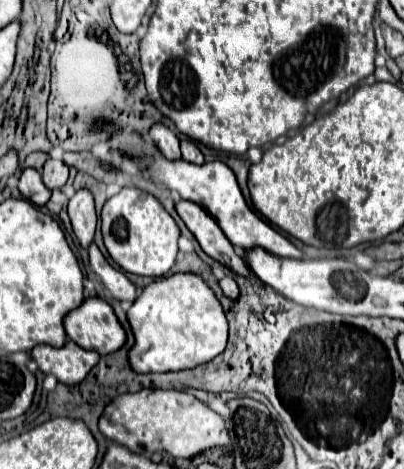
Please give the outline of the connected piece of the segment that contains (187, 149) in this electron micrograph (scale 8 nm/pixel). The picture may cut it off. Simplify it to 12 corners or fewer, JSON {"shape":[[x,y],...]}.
{"shape":[[181,141],[183,159],[203,165],[203,153],[193,141]]}

